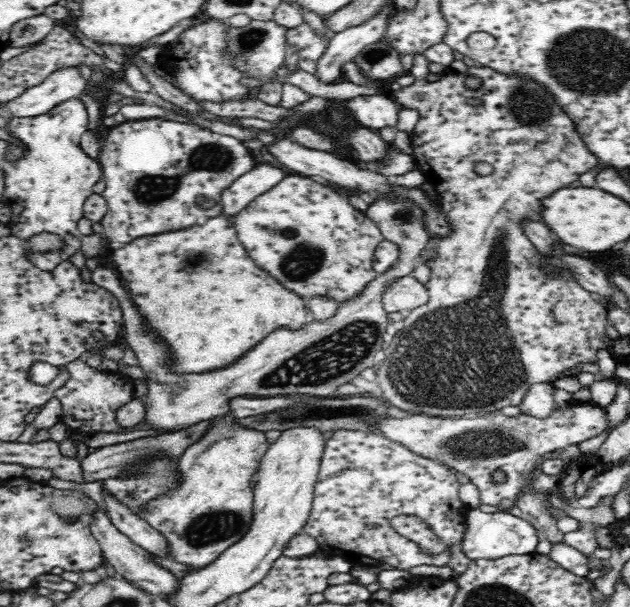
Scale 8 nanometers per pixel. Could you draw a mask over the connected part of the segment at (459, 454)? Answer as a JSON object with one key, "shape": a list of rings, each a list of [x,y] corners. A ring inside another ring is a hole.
{"shape":[[[573,400],[570,405],[560,408],[555,402],[555,406],[550,413],[544,417],[537,417],[527,413],[519,413],[515,416],[507,416],[500,411],[493,411],[483,414],[471,414],[468,416],[431,416],[427,413],[408,413],[407,416],[397,417],[394,415],[383,415],[372,422],[372,428],[377,433],[381,433],[385,438],[399,443],[408,448],[411,452],[433,460],[437,464],[442,464],[454,472],[460,472],[475,484],[480,492],[481,503],[489,504],[502,508],[512,504],[517,496],[523,492],[527,486],[527,478],[530,478],[535,464],[541,460],[541,456],[555,452],[555,450],[566,448],[571,445],[578,445],[597,434],[601,434],[607,426],[609,418],[605,408],[593,403],[575,403]],[[501,469],[508,474],[506,483],[495,483],[491,479],[494,470]]]}

